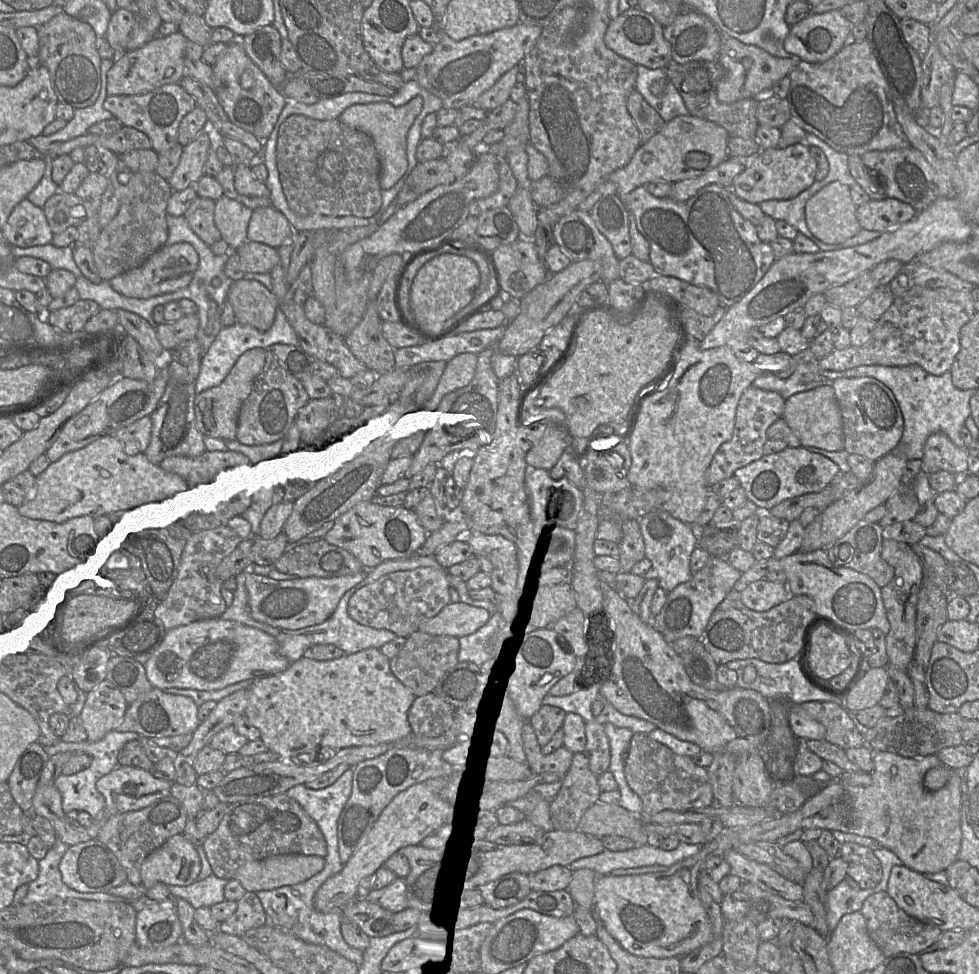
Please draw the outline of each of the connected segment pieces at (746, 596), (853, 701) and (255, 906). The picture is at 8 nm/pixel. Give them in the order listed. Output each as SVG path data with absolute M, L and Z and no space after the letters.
M761 579L750 583L741 592L742 603L750 610L764 612L786 601L790 592L786 584Z
M886 667L870 668L844 699L844 707L857 713L879 704L890 681Z
M248 892L237 901L234 914L219 924L219 930L234 936L241 936L246 931L266 925L266 913L260 899L254 892Z

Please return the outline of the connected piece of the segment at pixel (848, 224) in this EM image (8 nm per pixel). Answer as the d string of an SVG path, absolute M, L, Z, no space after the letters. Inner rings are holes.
M834 181L810 198L805 205L805 220L811 233L825 244L840 244L862 229L857 220L857 206L851 198L851 188Z

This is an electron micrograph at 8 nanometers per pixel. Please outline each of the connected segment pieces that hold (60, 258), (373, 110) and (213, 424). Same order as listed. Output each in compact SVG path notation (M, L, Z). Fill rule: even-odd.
M52 243L29 248L12 246L15 258L23 256L34 257L46 261L52 269L64 269L72 272L76 278L83 274L73 259L73 246L56 247Z
M416 96L400 107L385 102L355 104L346 108L338 117L343 124L360 130L373 139L381 163L381 190L393 187L407 170L407 134L422 107L422 98Z
M262 348L246 351L238 358L221 384L196 395L195 426L204 437L223 441L236 439L240 409L250 395L255 379L263 371L265 359L266 350Z

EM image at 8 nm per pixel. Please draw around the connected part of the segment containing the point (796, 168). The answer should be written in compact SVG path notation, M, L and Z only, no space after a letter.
M805 142L784 149L762 149L747 165L744 173L731 188L742 200L760 205L769 200L789 200L811 187L816 182L818 165Z

